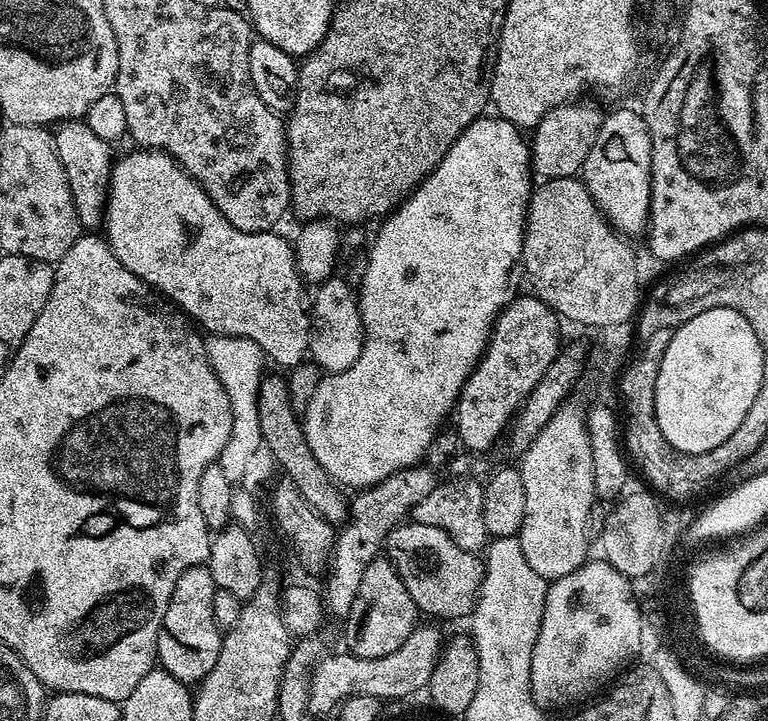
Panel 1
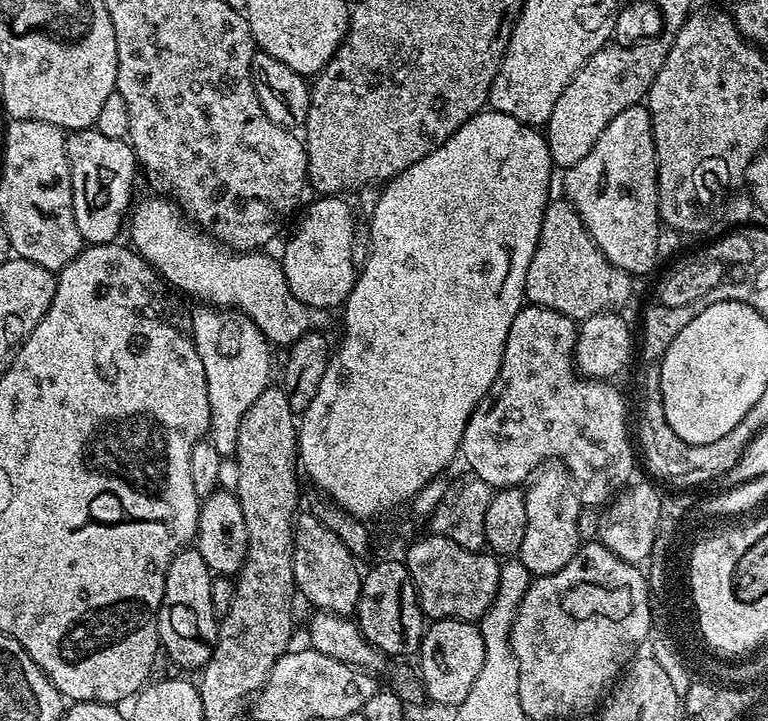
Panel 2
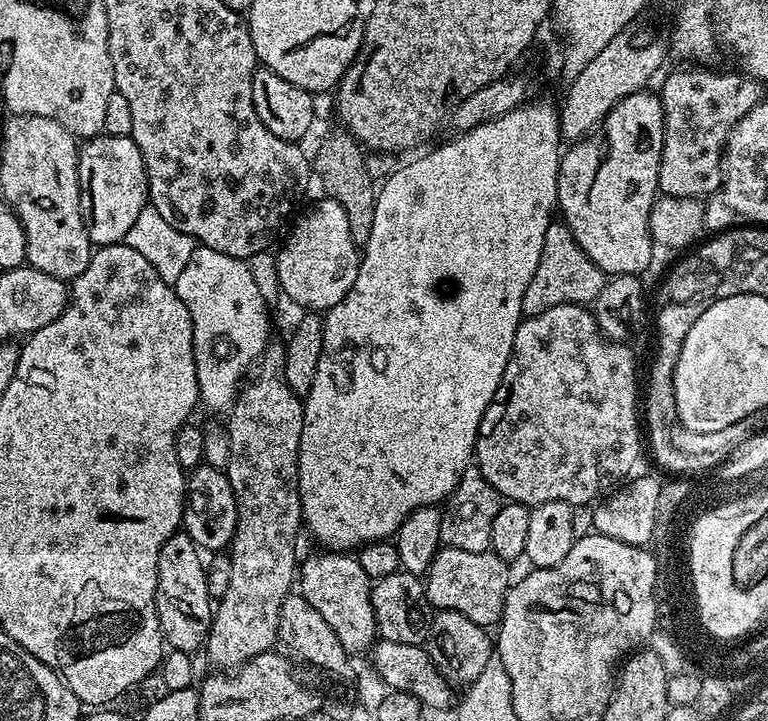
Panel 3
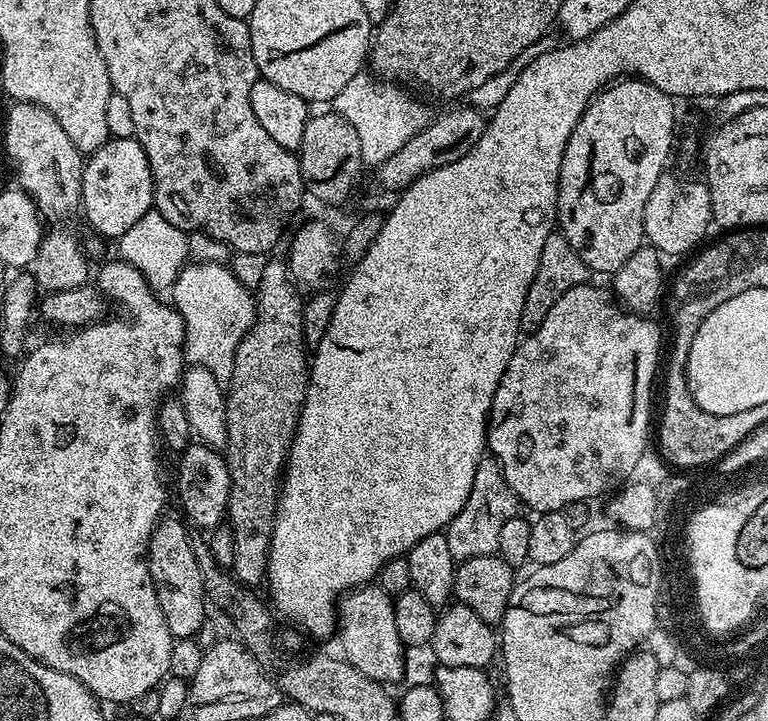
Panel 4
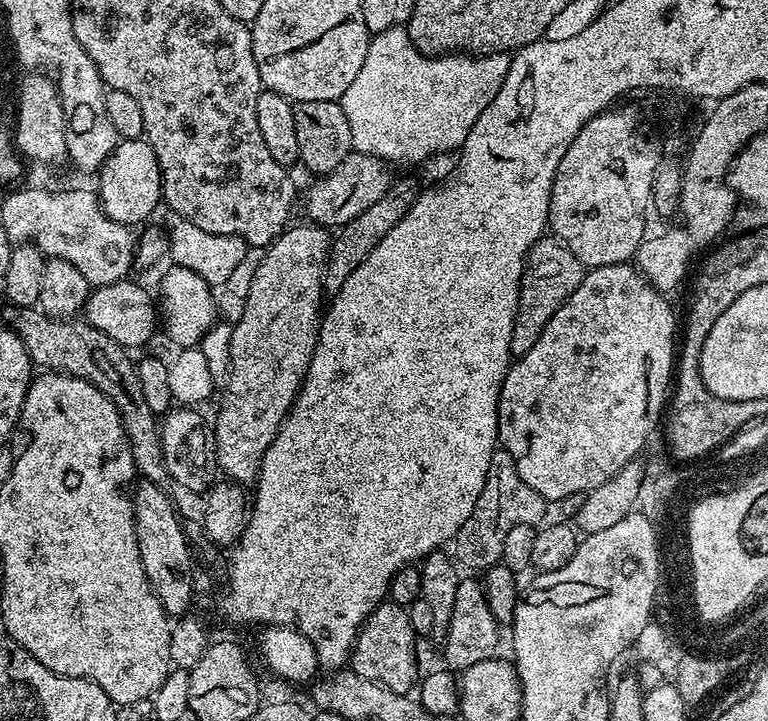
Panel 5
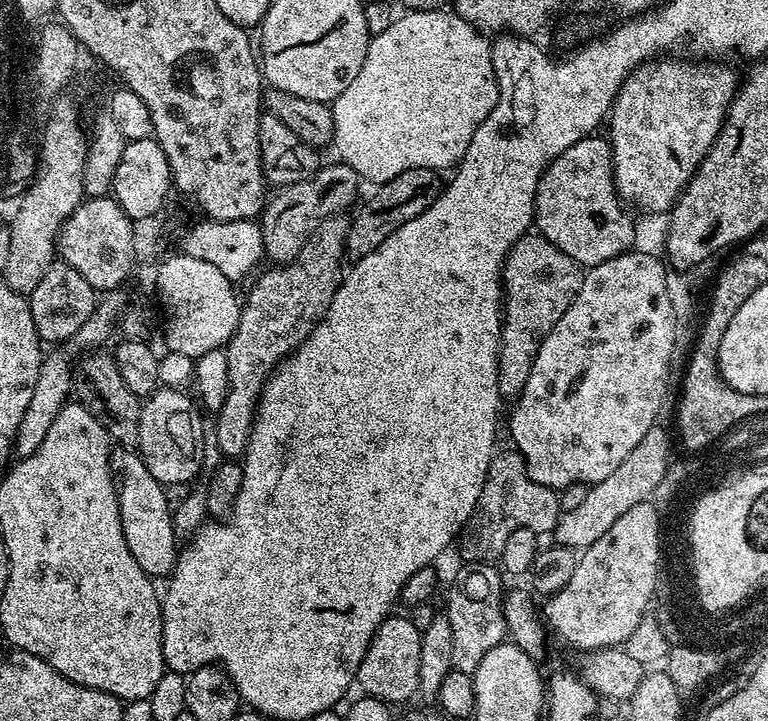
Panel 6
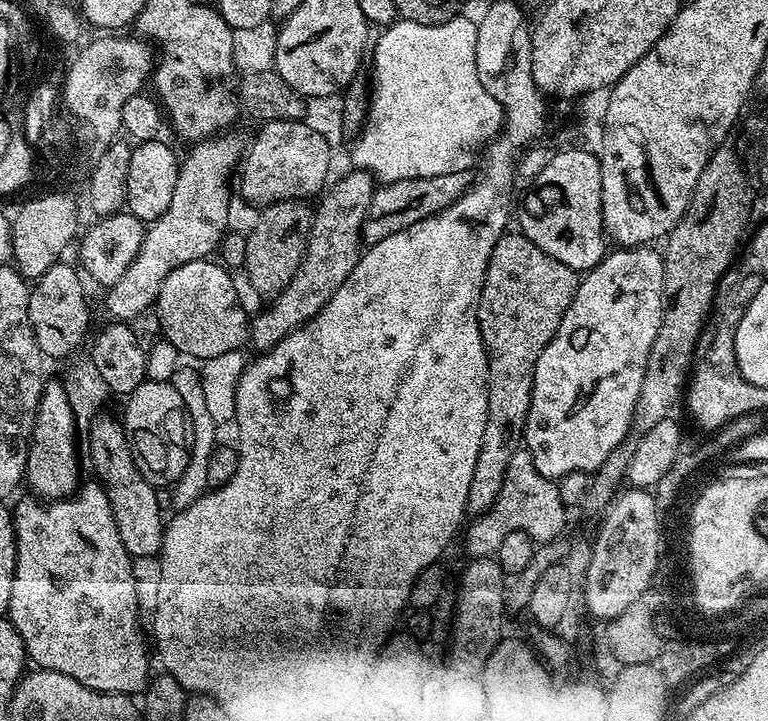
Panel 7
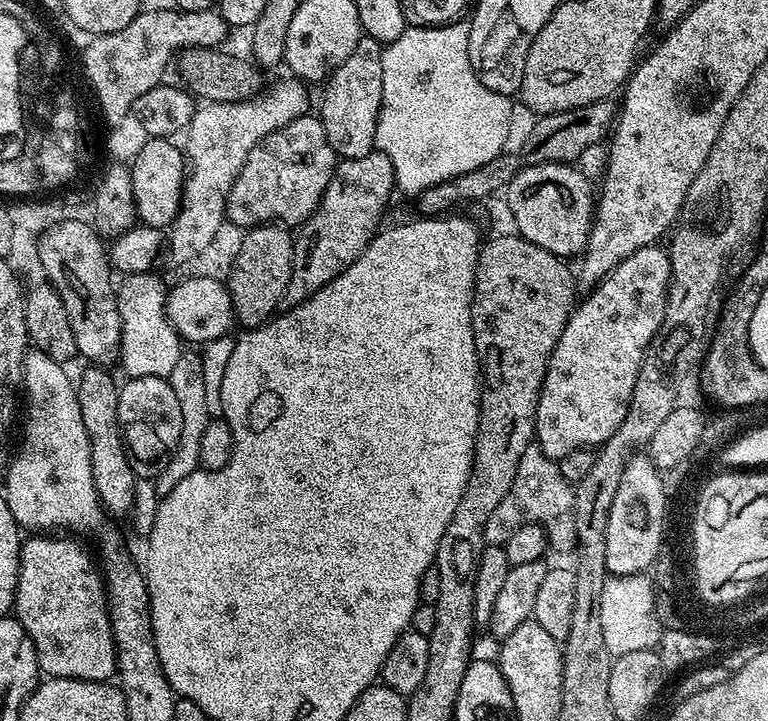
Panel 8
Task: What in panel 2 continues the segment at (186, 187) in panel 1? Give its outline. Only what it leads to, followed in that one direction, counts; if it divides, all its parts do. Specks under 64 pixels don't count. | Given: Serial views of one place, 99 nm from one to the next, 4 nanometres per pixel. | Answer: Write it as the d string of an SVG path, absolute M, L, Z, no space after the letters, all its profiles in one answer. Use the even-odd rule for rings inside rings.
M152 194L149 200L144 200L139 204L140 201L131 209L130 223L126 228L126 232L132 235L131 247L135 248L141 258L156 269L177 293L183 294L185 297L197 296L200 302L208 306L230 308L246 314L258 326L258 330L262 330L262 334L272 346L277 346L276 344L292 345L298 341L298 338L313 331L314 309L309 305L304 305L290 292L281 261L275 255L274 257L267 256L267 251L264 250L234 252L230 248L225 248L208 233L196 227L181 212L175 202L163 195Z

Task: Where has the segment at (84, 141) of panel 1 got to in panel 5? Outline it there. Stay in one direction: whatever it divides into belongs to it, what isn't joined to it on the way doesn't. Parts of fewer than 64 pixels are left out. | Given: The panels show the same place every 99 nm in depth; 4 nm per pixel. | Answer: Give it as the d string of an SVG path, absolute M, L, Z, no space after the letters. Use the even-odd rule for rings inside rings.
M121 140L116 149L106 158L98 173L100 205L110 218L119 224L140 224L156 207L162 204L162 174L158 158L147 140Z

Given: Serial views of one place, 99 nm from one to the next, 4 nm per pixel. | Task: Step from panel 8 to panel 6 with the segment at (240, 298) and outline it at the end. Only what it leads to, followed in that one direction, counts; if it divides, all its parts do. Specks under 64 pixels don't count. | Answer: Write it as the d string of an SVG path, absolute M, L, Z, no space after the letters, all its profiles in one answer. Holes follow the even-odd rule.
M339 162L318 168L302 182L281 187L277 191L280 193L264 205L258 223L264 239L264 256L272 259L273 265L283 266L294 259L322 221L347 213L347 208L351 209L357 203L356 195L360 192L362 181L355 170Z

